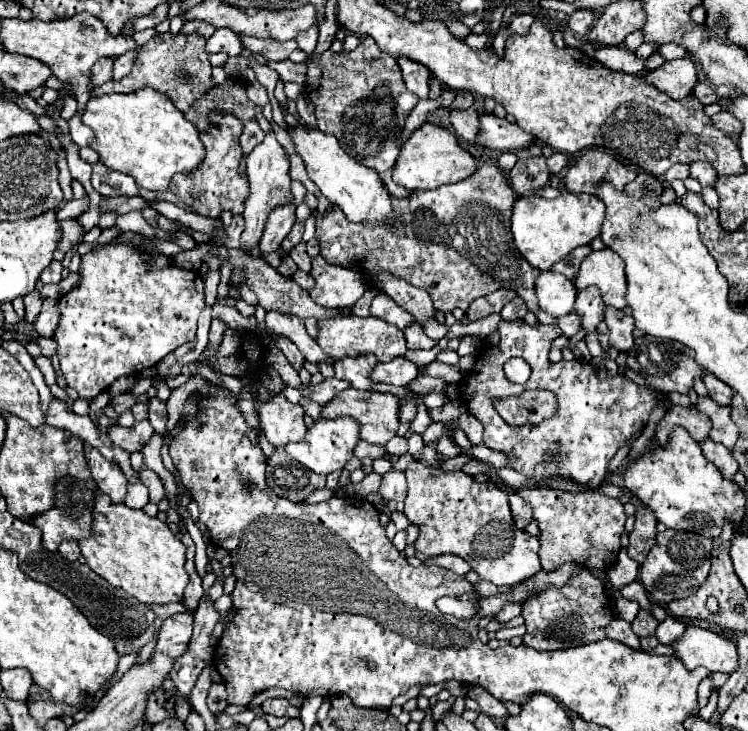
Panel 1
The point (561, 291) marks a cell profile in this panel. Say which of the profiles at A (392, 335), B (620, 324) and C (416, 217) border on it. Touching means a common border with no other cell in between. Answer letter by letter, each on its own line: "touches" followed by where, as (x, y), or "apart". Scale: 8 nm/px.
A: apart
B: apart
C: touches (535, 291)

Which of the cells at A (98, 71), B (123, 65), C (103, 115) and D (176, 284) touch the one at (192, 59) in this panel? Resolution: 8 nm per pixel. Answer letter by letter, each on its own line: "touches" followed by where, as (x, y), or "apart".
A: touches (102, 83)
B: touches (129, 72)
C: touches (141, 89)
D: apart

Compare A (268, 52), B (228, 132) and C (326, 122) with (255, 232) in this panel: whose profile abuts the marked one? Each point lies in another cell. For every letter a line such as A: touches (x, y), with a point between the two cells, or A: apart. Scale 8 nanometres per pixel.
A: apart
B: touches (247, 196)
C: apart

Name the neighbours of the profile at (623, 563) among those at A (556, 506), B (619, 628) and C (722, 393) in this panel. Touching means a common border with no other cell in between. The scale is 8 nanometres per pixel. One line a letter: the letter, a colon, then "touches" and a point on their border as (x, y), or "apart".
A: touches (615, 560)
B: apart
C: apart

